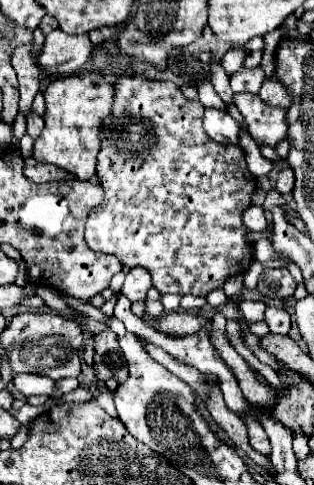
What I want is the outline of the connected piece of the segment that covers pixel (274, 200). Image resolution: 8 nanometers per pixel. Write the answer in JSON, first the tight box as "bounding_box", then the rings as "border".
{"bounding_box":[262,189,288,210],"border":[[[271,189],[267,192],[267,196],[264,204],[262,205],[262,208],[263,210],[270,210],[275,206],[284,207],[284,209],[288,209],[288,207],[286,207],[286,201],[284,201],[283,195],[277,190]]]}

